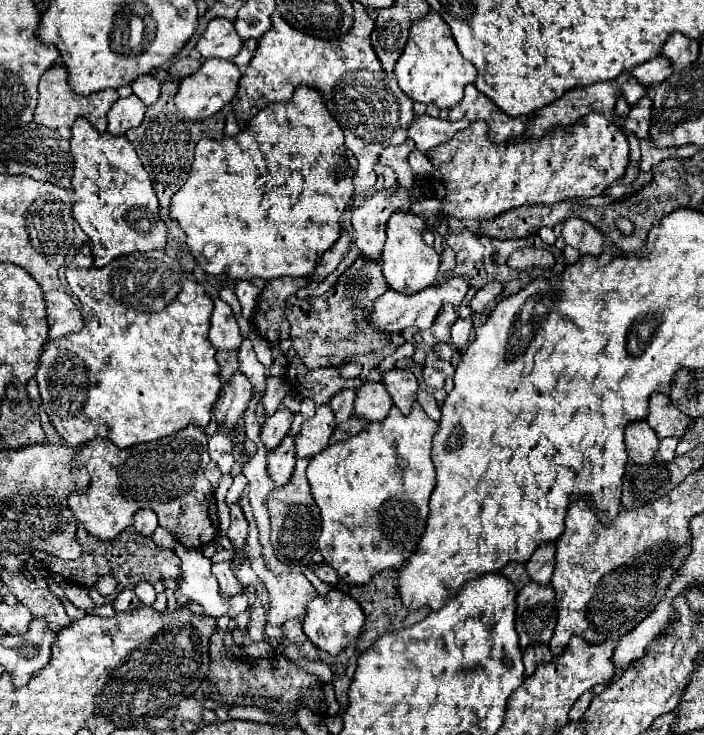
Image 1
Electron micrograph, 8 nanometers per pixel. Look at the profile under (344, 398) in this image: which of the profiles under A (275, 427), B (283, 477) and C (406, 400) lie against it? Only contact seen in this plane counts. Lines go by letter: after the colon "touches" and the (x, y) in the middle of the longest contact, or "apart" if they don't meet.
A: apart
B: apart
C: apart

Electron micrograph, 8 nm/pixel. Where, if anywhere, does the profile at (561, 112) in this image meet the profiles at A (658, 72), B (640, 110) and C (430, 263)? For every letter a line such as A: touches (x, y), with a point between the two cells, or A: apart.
A: touches (638, 81)
B: touches (640, 98)
C: apart

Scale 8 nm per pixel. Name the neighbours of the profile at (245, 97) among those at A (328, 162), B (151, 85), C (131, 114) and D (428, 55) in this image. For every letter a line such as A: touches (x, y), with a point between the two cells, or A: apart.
A: touches (290, 99)
B: apart
C: apart
D: touches (400, 88)

